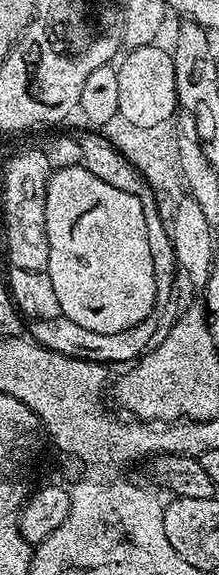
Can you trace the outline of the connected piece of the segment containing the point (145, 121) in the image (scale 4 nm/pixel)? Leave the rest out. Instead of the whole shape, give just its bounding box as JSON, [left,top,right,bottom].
[116,44,179,126]

